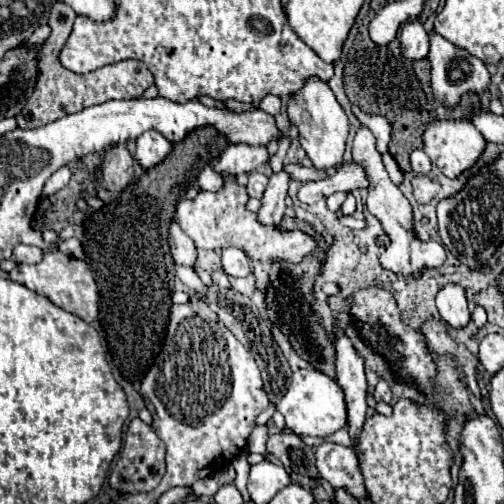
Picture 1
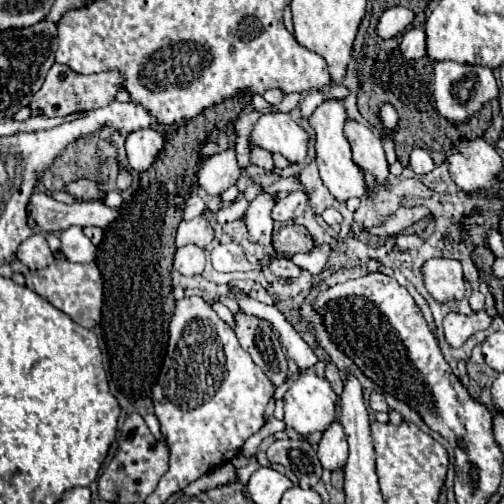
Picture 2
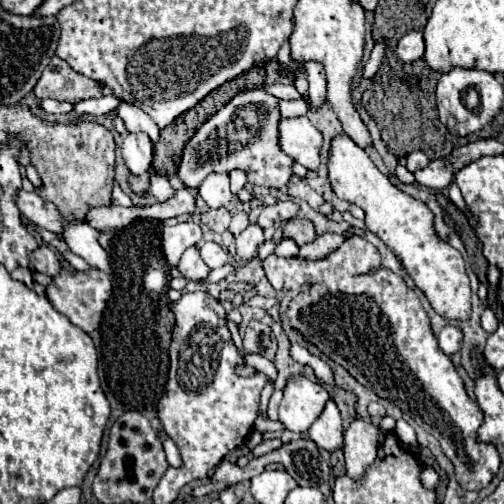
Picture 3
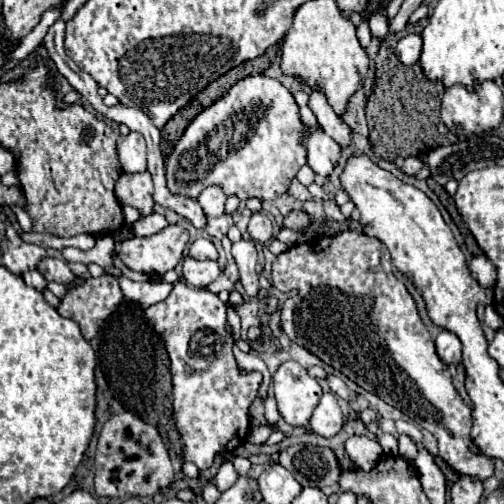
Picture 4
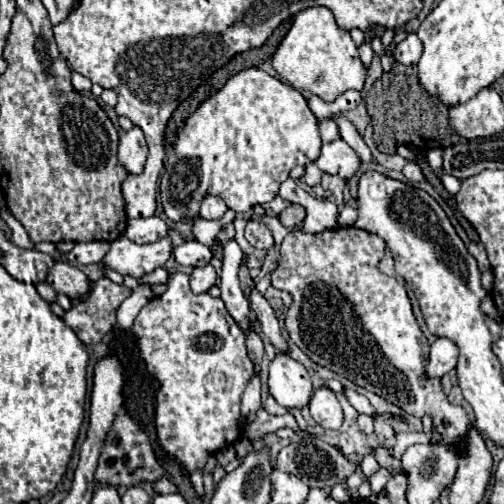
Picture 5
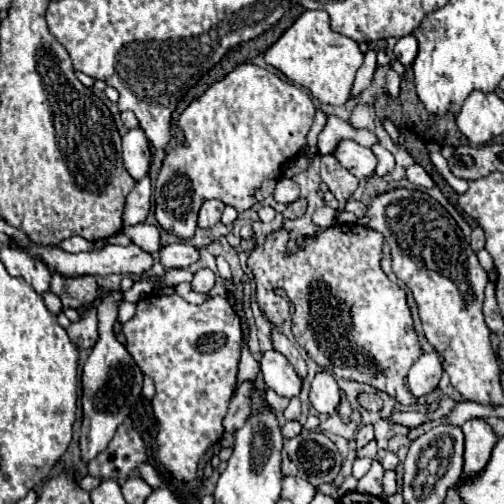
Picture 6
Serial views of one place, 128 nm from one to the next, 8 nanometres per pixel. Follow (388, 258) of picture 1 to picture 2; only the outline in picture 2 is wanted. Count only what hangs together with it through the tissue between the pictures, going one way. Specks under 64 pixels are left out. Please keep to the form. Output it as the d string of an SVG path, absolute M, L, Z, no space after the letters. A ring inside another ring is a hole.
M348 120L344 126L344 134L352 148L354 164L378 186L388 184L388 162L382 150L382 142L378 134L372 134L370 128L360 126L354 120Z

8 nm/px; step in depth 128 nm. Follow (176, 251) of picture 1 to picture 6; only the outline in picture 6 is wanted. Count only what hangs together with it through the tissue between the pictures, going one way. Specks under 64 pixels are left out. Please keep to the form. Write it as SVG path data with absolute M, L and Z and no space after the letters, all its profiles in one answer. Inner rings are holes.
M202 268L192 278L192 290L194 292L210 292L214 286L214 280L216 280L214 272L210 268Z

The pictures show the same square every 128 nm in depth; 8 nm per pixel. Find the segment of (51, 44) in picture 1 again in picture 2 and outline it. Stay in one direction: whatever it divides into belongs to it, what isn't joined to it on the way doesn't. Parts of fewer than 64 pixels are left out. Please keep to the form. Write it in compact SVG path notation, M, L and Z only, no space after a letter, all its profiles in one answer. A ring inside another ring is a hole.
M54 64L50 68L42 88L32 96L30 108L40 110L40 116L44 116L44 118L58 118L58 116L68 116L68 114L80 112L80 110L102 108L102 106L108 106L116 98L116 94L122 90L122 86L124 86L122 72L116 72L116 70L84 76L84 74L70 70L68 66Z

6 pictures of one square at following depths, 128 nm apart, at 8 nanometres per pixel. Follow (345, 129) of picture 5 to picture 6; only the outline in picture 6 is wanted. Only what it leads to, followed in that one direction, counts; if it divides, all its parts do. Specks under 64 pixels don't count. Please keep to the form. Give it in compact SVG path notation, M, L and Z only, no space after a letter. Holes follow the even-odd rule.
M374 144L374 146L372 146L372 152L376 152L376 160L378 160L376 174L378 174L378 176L388 174L388 172L394 168L394 156L392 156L386 148L382 148L380 144Z

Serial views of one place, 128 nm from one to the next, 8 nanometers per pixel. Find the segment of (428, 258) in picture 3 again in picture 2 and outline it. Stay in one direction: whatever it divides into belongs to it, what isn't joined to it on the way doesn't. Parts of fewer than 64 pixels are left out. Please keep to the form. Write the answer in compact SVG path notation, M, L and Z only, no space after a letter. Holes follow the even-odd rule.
M326 100L322 102L314 114L310 116L310 126L314 130L314 150L316 150L316 166L320 170L320 178L330 190L330 194L336 200L348 200L348 198L360 198L368 192L364 184L364 174L358 170L358 166L352 162L350 144L344 136L344 122L346 122L346 108L338 100ZM432 258L424 266L424 284L434 300L446 302L450 298L460 300L464 296L462 266L458 260Z

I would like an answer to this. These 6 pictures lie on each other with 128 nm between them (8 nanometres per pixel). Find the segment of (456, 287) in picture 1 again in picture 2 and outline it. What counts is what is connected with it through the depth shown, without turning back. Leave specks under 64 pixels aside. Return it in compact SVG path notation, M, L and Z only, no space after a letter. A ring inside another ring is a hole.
M448 312L444 318L446 342L454 348L460 348L474 332L486 330L490 326L490 316L486 312L474 312L464 316L460 312Z

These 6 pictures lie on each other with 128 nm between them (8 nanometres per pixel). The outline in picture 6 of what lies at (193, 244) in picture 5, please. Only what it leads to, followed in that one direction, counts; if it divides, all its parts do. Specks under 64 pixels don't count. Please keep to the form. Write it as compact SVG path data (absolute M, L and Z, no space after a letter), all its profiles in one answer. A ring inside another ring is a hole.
M190 242L168 244L160 250L160 262L164 268L188 268L196 260L200 260L200 252Z

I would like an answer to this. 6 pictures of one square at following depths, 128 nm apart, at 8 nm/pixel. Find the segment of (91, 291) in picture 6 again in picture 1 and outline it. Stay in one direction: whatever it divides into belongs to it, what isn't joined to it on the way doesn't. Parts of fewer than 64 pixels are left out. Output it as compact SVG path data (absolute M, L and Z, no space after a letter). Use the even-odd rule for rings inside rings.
M18 244L12 252L12 260L14 262L24 262L24 264L36 264L36 262L42 260L42 250L38 246Z

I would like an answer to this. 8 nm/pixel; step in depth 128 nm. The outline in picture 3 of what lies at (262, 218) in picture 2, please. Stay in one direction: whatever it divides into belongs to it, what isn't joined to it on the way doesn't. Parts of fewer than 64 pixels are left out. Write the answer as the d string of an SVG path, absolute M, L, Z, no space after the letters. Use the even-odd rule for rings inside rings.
M250 224L236 238L236 252L240 258L254 258L262 244L264 244L264 230L258 224Z

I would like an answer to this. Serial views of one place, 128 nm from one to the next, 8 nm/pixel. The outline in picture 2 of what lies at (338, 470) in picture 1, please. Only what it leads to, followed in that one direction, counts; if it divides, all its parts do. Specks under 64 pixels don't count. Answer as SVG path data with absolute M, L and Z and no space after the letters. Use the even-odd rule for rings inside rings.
M334 422L324 432L324 436L318 444L318 458L320 458L324 470L334 472L338 468L344 468L344 464L348 460L348 442L346 442L340 422Z

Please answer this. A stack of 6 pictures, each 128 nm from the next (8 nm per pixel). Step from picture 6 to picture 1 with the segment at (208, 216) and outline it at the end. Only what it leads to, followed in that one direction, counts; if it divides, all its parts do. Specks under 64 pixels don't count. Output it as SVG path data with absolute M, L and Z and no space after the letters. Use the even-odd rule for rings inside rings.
M230 144L220 158L214 162L214 168L224 174L242 174L252 172L258 166L266 164L270 160L270 154L266 146L250 146L250 144Z

